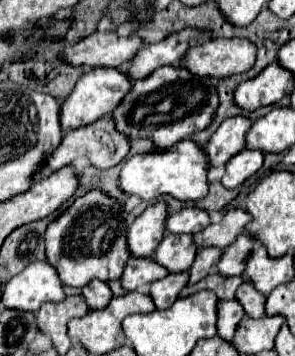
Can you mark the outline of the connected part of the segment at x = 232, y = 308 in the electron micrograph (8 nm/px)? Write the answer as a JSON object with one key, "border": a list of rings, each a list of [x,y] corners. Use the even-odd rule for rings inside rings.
{"border":[[[221,300],[217,310],[217,332],[223,340],[233,340],[233,332],[239,324],[239,320],[245,316],[245,310],[237,300]]]}

